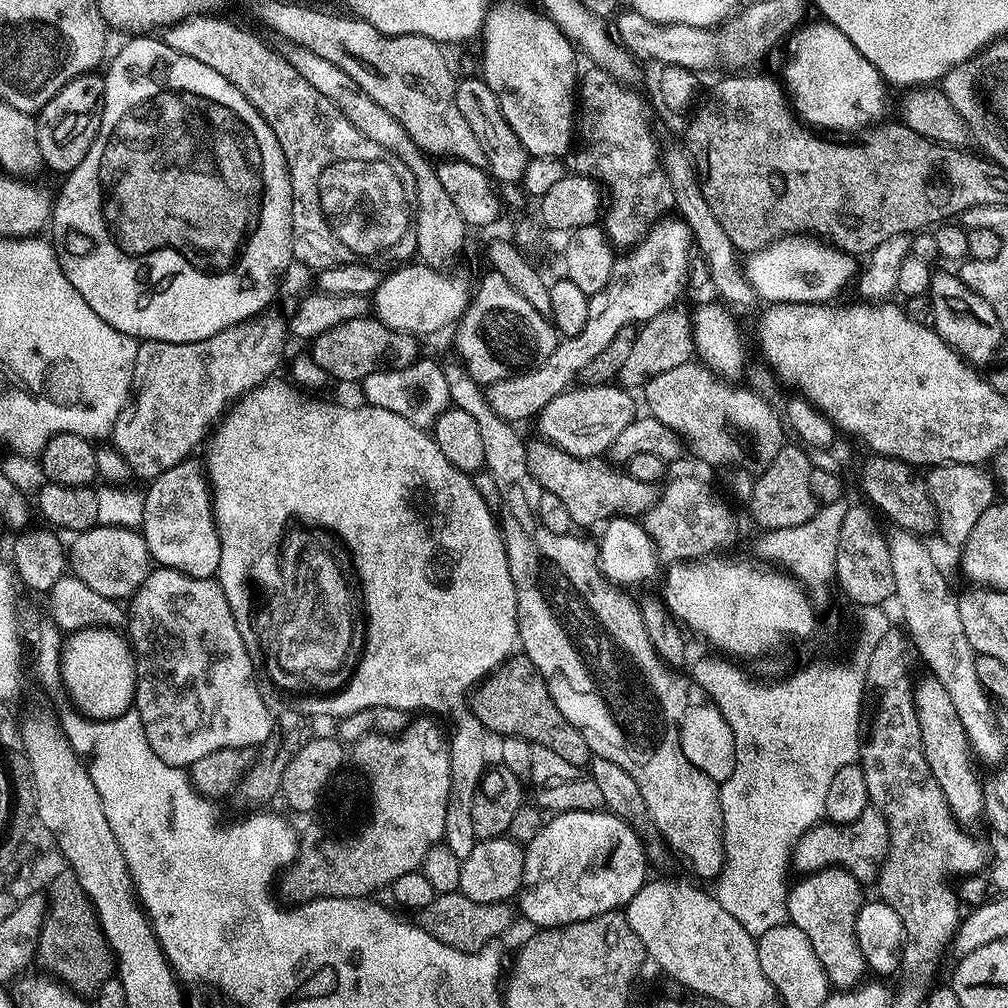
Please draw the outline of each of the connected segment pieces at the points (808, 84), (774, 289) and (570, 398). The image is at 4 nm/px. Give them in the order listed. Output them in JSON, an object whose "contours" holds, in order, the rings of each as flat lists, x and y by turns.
{"contours":[[[827,22,819,23,801,23,786,40,788,61,782,84,795,115,805,125,813,124,813,129,828,134,859,133,879,125,888,112,889,85,842,30]],[[800,236,789,237,778,240,768,248,753,252,747,257,746,273,749,283,752,284,759,299,769,305,774,304,823,304,832,302,836,295,847,286,853,283,858,272,858,264,849,253,841,252,839,249,827,246,825,243,812,238]],[[589,384,587,386,569,387,567,392,558,394,544,407,534,423,540,427,545,441,555,448,561,448,571,456,600,458,611,449,612,443,630,426,638,409,632,401,633,393,623,387,611,384]]]}

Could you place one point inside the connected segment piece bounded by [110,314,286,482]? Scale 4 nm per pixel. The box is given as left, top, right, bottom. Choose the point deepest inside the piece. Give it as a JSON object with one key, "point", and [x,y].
{"point":[180,390]}

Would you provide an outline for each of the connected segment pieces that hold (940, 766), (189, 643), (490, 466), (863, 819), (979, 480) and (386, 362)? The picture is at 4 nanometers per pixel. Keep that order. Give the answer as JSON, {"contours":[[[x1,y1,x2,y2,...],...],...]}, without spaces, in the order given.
{"contours":[[[928,678,921,688,919,685,915,693,918,726,926,762,938,786,942,786,942,794,950,806,952,817,961,825,967,826,971,820,976,820,979,816,981,819,985,815,986,788,980,785,980,776,976,773,977,761,974,759,972,744,966,738,962,718,958,718,958,710,954,710,954,702,950,702,946,686,942,686,934,678]],[[155,567,148,575,144,585,140,587,136,595,131,597,132,612,127,613,126,629,130,635,130,645,136,658,136,695,134,711,142,718,142,726,146,730,146,742,150,742,150,750,175,768,187,769,198,758,206,758,206,754,214,754,214,750,223,748,256,748,264,744,274,736,274,712,269,704,262,700,255,686,255,674,257,665,254,657,246,650,242,642,242,634,238,634,238,622,234,622,234,614,230,610,230,602,226,602,226,594,222,590,219,579,203,580,202,578,190,578,173,568]],[[452,356,441,361,441,368,446,377,448,399,451,405,458,409,464,409,478,424,481,434,482,447,485,449,485,467,494,475,497,487,504,484,504,480,520,480,524,484,524,476,529,476,528,446,524,444,517,428,511,421,501,418,490,406,485,389,477,383,473,376,466,370,461,361]],[[874,807,862,810,862,814,854,822,849,824,834,824,821,822,802,837,796,846,794,853,797,861,805,864,805,869,820,872,823,868,835,868,837,866,846,869,861,885,879,877,880,870,884,866,884,860,888,857,888,847,892,845,891,832,888,829,888,819]],[[938,464,926,472,928,493,936,507,939,535,944,535,948,544,962,546,970,538,970,532,978,523,978,518,997,499,998,484,991,475,984,473,983,467,974,464]],[[363,316,342,322,311,341,310,354,326,375,335,380,363,382,367,376,382,370,402,370,418,358,417,337,408,332,392,331,381,320]]]}

